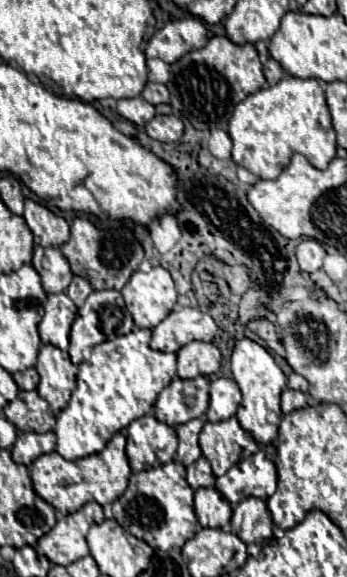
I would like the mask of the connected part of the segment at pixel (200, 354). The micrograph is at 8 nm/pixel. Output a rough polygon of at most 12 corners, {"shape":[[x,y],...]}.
{"shape":[[190,342],[178,352],[178,376],[210,376],[220,368],[220,350]]}

